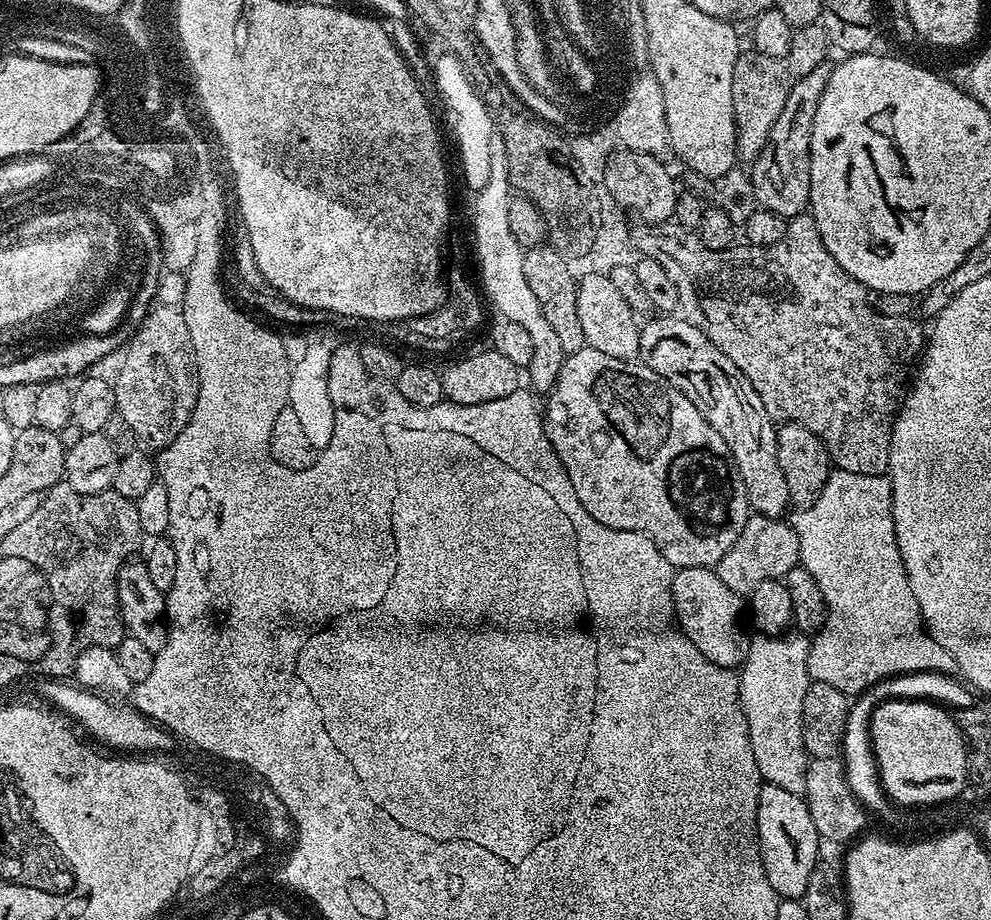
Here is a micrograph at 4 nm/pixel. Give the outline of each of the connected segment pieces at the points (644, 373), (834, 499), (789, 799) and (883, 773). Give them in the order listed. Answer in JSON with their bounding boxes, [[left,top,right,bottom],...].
[[542,346,750,569],[794,468,956,698],[756,783,822,901],[872,698,964,801]]

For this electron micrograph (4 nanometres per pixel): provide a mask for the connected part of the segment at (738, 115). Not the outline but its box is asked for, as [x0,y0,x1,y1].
[731,48,792,161]

